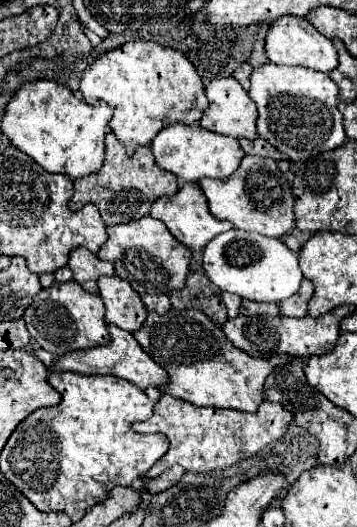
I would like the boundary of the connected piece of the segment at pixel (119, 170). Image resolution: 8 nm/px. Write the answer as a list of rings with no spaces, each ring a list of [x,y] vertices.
[[[108,133],[106,159],[100,173],[96,173],[96,177],[84,177],[84,181],[74,181],[74,195],[68,201],[68,207],[72,211],[80,211],[86,203],[94,203],[102,215],[102,221],[106,225],[116,225],[146,217],[150,213],[152,203],[158,197],[174,195],[176,191],[178,191],[176,177],[172,177],[172,173],[160,169],[154,163],[150,147],[136,149],[132,157],[126,157],[124,145],[120,145],[120,141],[112,133]]]

